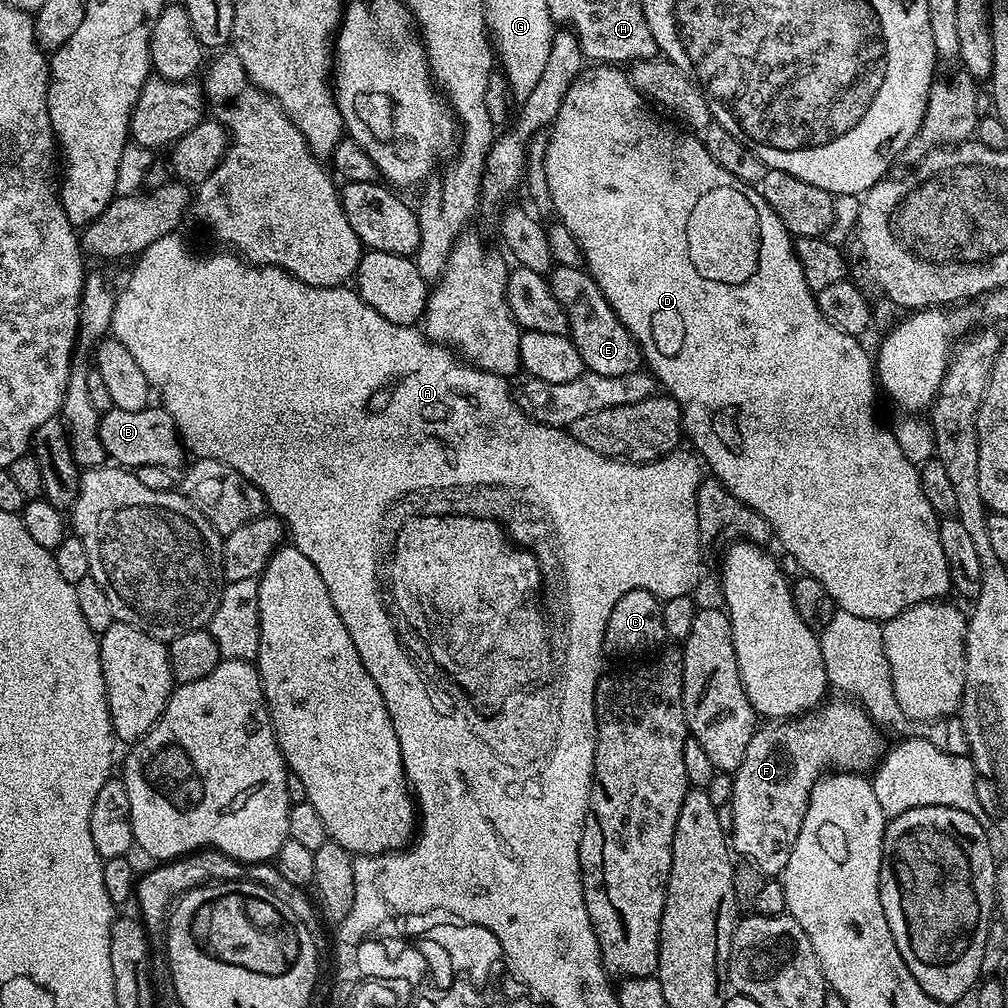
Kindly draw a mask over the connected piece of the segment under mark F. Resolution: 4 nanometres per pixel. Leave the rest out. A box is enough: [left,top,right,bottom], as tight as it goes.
[730,699,885,878]

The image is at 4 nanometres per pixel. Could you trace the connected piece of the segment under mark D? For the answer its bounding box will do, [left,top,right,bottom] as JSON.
[544,63,953,622]

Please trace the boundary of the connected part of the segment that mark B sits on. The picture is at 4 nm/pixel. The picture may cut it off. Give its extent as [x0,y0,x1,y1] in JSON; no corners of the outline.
[100,406,185,470]

